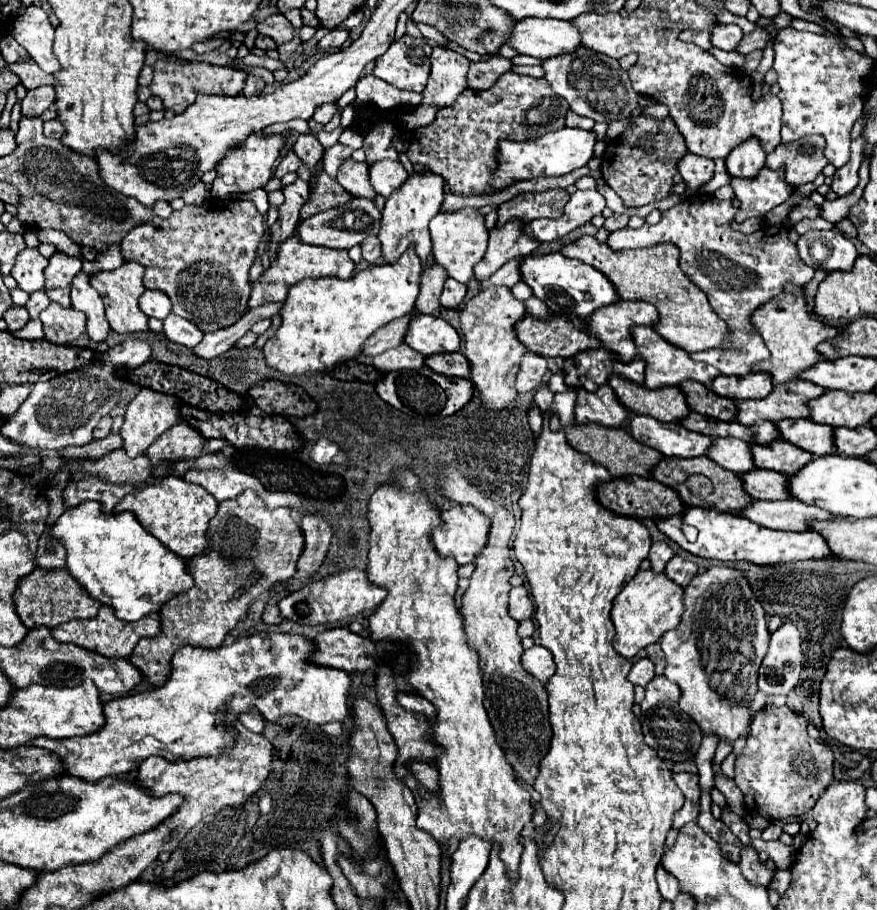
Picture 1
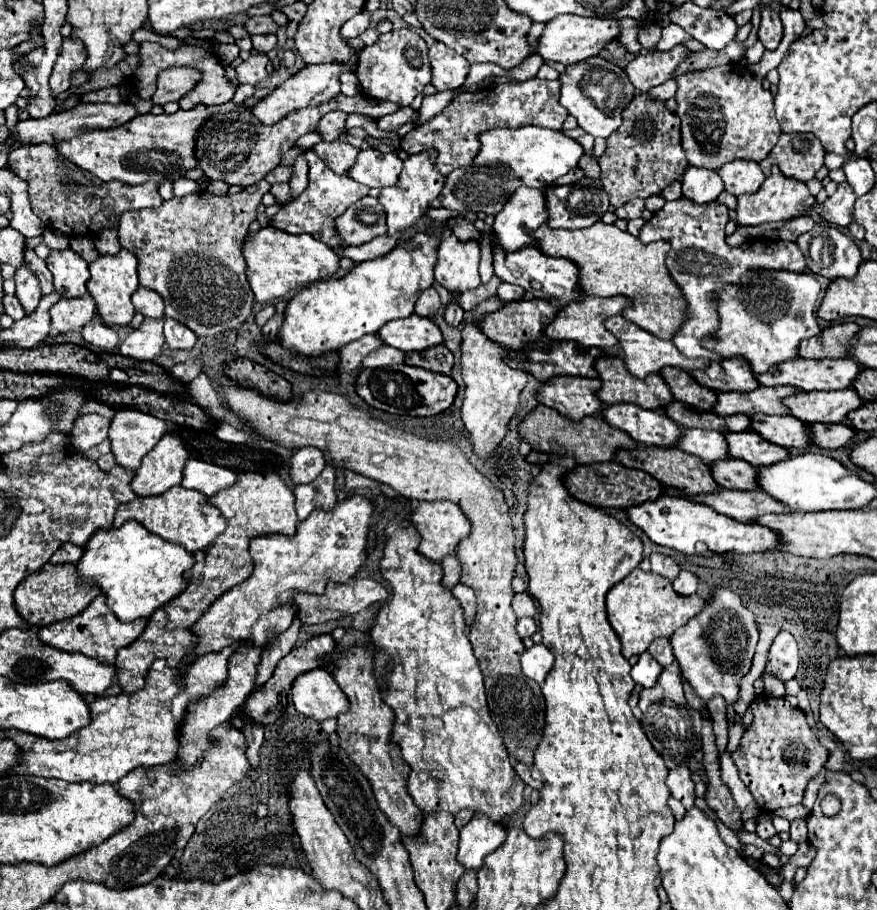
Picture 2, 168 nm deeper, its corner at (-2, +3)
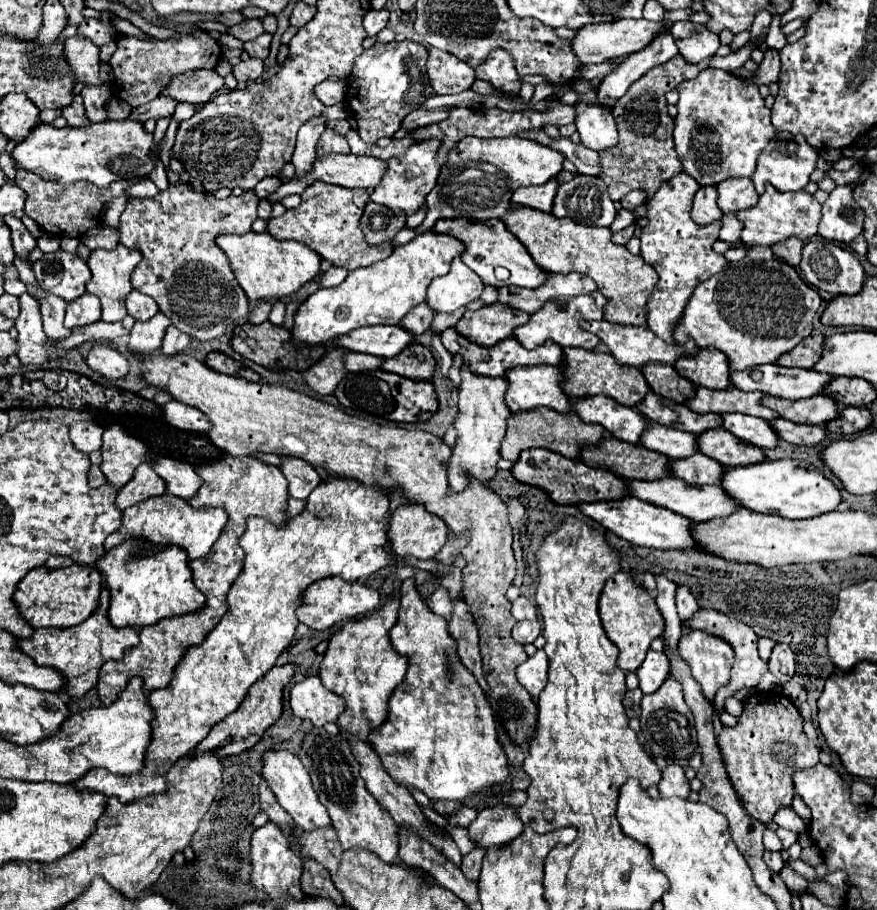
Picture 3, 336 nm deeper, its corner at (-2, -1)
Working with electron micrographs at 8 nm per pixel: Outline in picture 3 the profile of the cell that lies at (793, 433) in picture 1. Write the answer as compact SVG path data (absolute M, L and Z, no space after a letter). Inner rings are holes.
M726 413L724 415L724 429L738 435L746 443L758 445L762 449L774 449L780 441L778 433L770 427L768 421L760 417L750 417L742 413Z

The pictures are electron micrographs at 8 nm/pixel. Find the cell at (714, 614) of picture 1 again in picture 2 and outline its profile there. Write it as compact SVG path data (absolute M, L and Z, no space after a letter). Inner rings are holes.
M726 587L716 589L704 611L700 611L700 615L690 619L688 625L680 627L670 637L674 657L682 669L682 675L694 687L694 691L704 701L712 699L714 695L722 695L730 705L734 705L738 697L740 679L750 671L756 641L758 625L754 621L754 613L748 611L742 605L740 597Z

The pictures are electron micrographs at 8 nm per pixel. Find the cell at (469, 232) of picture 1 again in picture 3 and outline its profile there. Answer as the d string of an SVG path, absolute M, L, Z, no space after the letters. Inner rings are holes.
M456 257L450 265L450 271L442 277L436 277L430 283L426 301L438 313L454 311L478 299L482 291L484 291L482 279L466 263L462 263L460 257Z

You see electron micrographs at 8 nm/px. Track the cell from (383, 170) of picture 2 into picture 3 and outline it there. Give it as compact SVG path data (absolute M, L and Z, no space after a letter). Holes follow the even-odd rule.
M326 155L324 159L314 161L314 169L304 179L290 179L274 195L268 197L270 203L278 203L282 197L292 193L302 193L314 181L326 181L332 185L348 189L370 189L376 187L386 175L388 163L376 157L358 157L358 155Z

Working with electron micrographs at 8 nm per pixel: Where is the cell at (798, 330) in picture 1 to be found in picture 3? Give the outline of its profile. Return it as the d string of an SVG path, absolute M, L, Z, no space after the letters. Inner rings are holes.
M746 257L696 287L674 339L684 343L690 335L702 349L714 347L726 353L734 371L744 371L762 363L776 363L780 355L808 337L820 303L818 291L792 265L778 259L752 261Z

